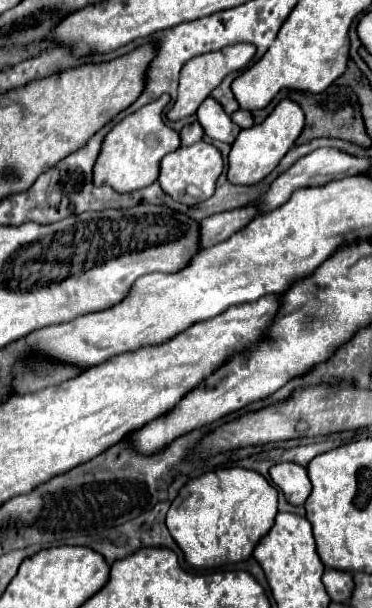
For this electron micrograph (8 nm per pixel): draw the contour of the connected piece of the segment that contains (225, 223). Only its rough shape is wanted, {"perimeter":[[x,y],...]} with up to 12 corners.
{"perimeter":[[240,207],[200,221],[200,249],[226,241],[258,209]]}

